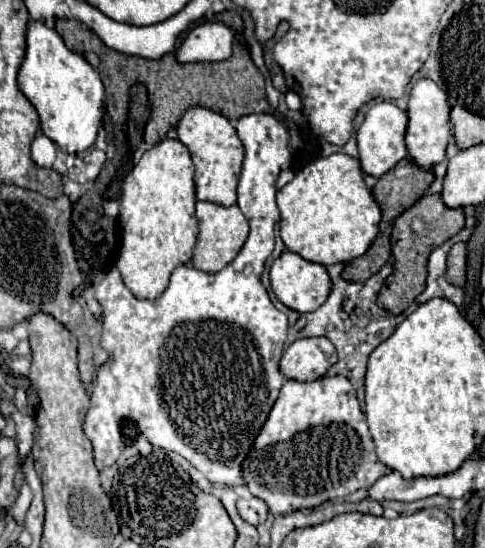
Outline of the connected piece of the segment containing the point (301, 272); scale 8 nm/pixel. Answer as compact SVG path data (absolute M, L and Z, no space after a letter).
M282 251L282 255L274 259L274 263L270 265L270 285L276 299L284 303L288 309L294 309L298 313L310 313L326 301L332 283L324 265L310 263L292 251Z

